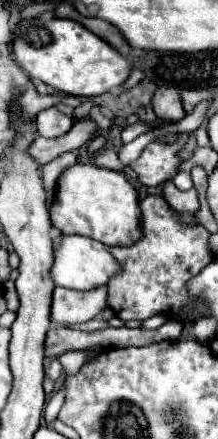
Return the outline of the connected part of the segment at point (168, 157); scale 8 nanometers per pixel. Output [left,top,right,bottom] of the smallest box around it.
[130,133,188,187]

